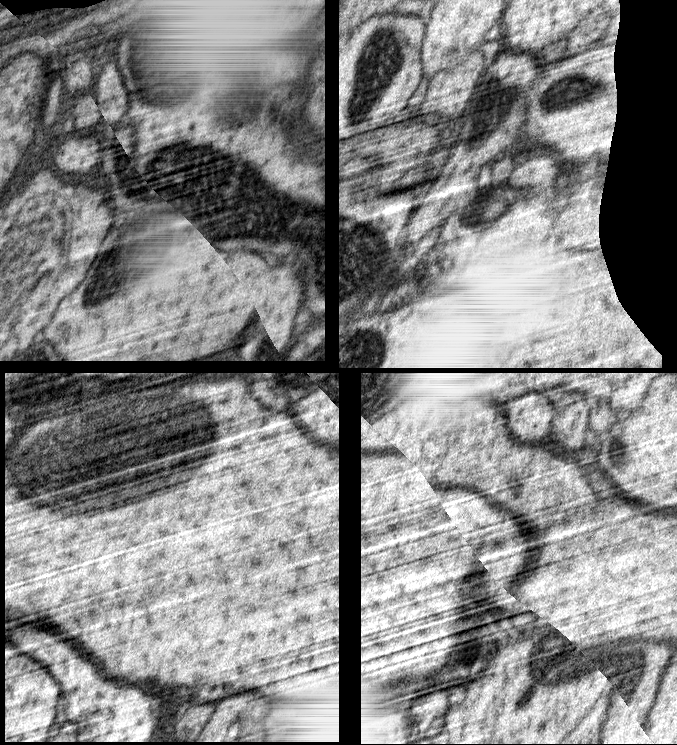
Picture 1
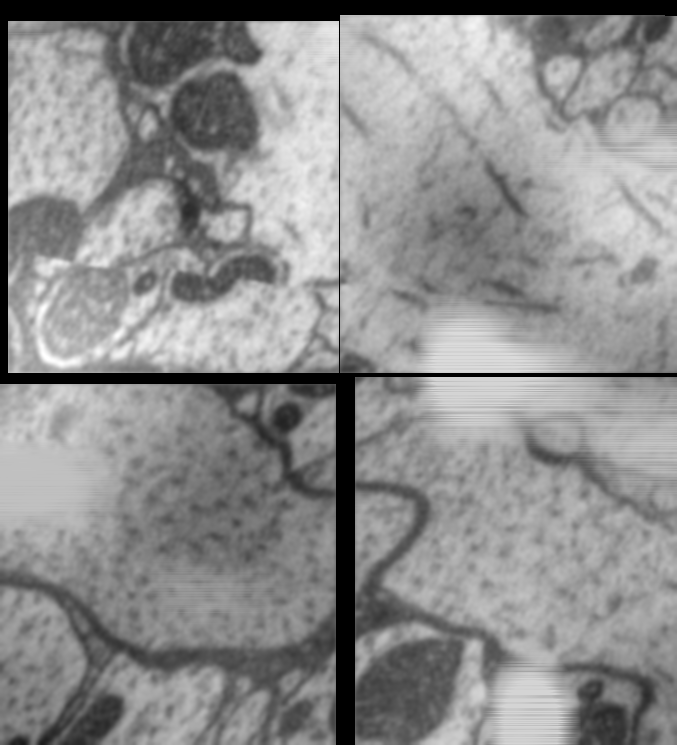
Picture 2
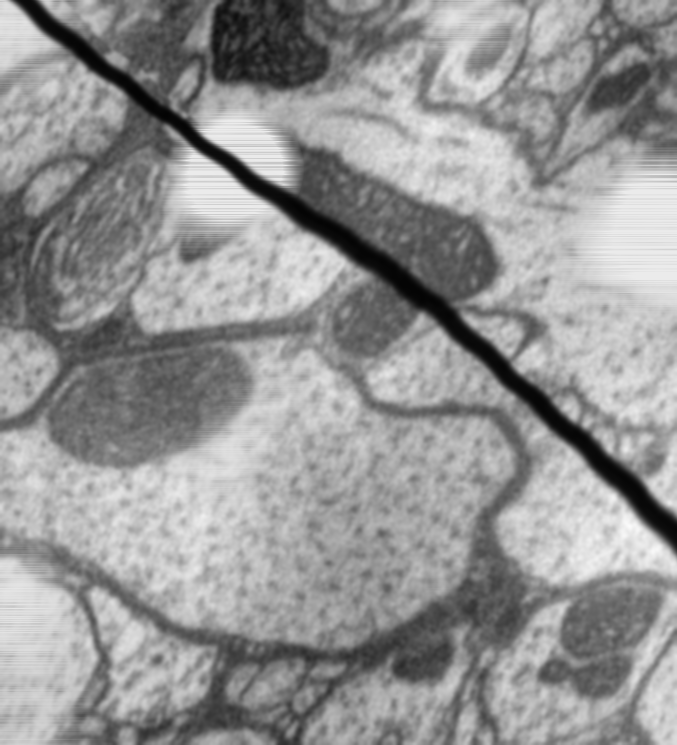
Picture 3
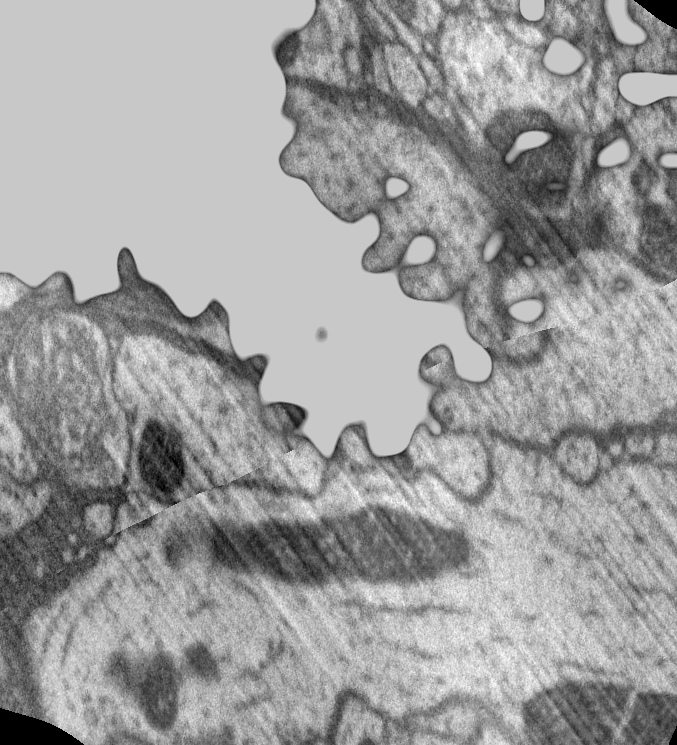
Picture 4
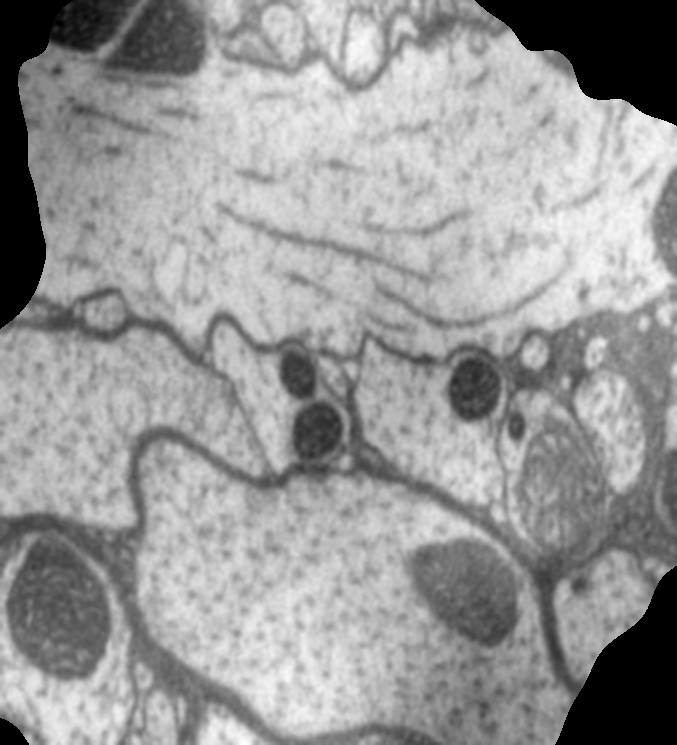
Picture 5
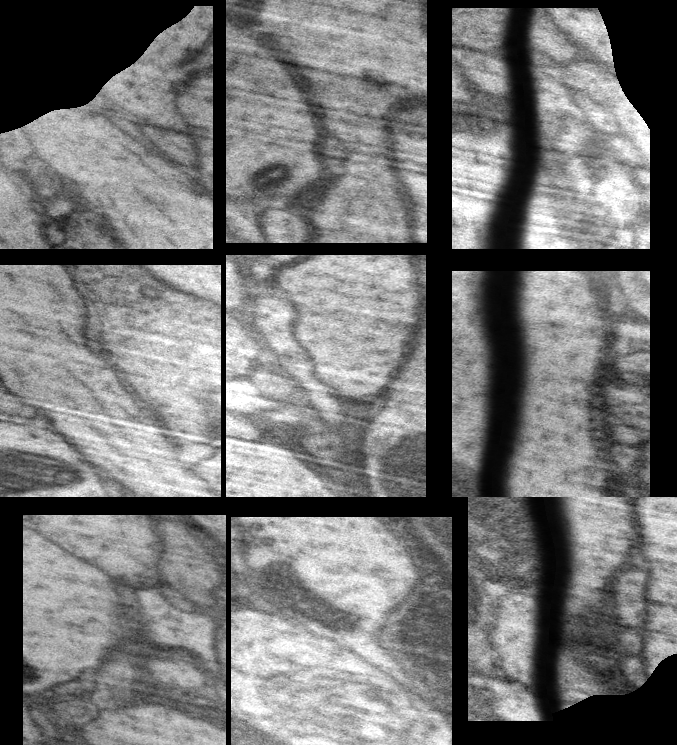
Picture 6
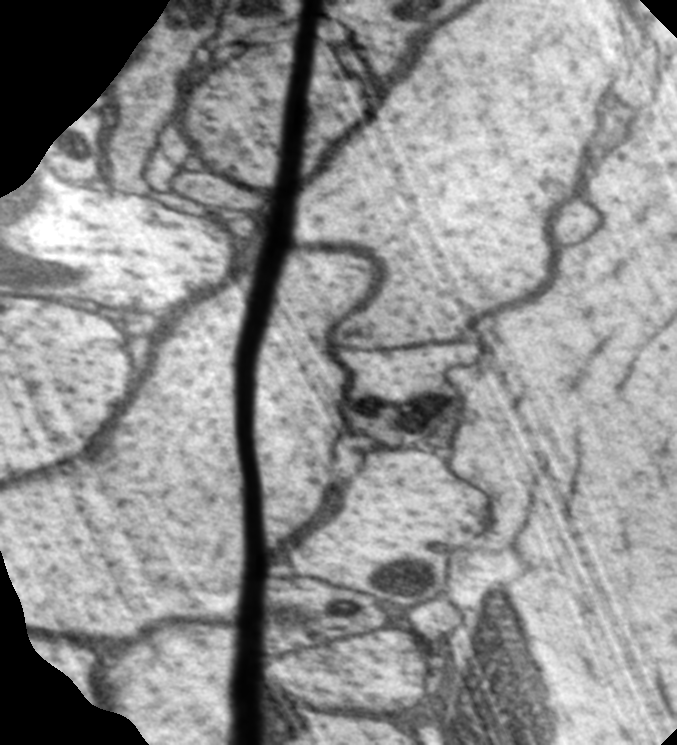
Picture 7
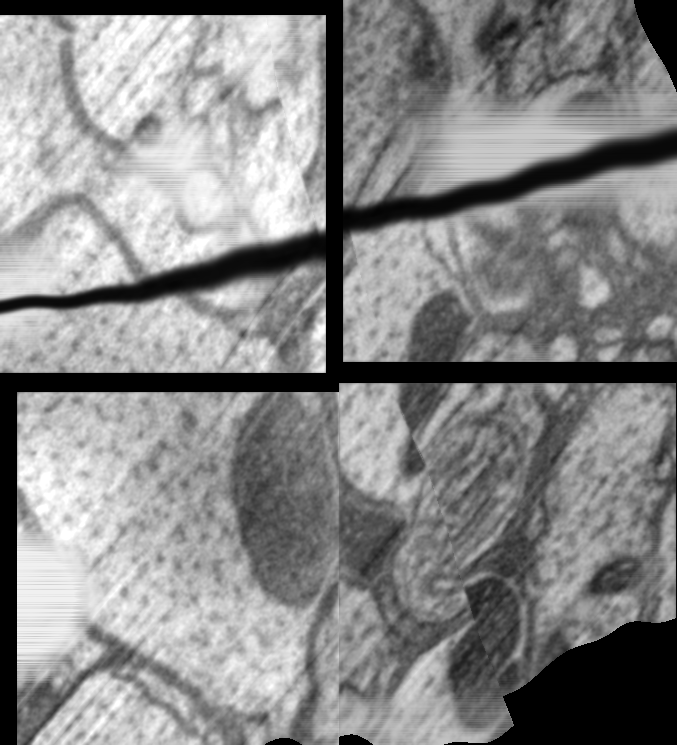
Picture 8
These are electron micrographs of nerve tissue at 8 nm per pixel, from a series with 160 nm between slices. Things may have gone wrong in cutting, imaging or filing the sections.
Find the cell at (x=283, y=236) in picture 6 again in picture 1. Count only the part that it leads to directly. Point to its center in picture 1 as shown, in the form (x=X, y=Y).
(x=528, y=418)

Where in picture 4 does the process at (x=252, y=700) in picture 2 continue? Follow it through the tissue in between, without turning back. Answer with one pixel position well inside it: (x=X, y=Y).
(x=408, y=84)

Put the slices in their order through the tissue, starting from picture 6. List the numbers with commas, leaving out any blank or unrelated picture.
6, 8, 1, 3, 4, 5, 2, 7

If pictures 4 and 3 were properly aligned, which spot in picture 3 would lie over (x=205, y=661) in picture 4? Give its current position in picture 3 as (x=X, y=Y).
(x=321, y=60)

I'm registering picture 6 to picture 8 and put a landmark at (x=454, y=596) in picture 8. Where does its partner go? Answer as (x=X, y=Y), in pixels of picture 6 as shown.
(x=397, y=743)

